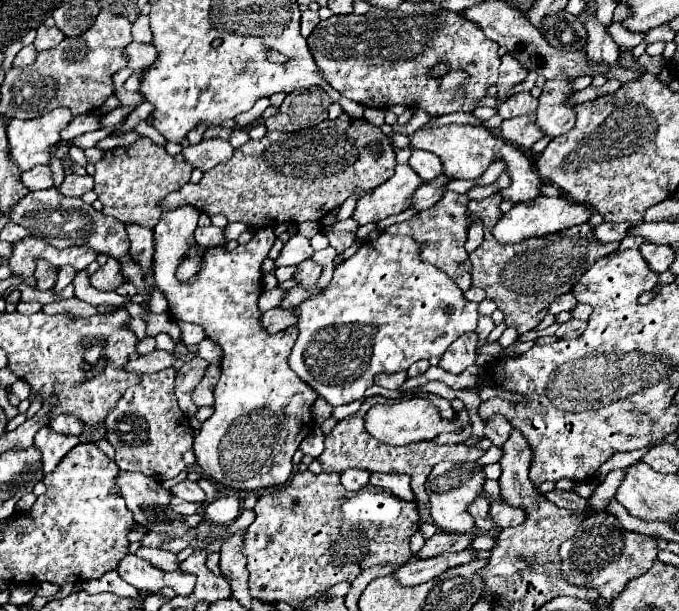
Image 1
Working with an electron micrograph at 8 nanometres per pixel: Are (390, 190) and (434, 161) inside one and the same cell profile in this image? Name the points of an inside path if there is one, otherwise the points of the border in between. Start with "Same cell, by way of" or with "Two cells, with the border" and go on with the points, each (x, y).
Two cells, with the border (408, 163), (412, 167), (412, 170), (414, 170), (414, 172), (418, 174), (420, 178), (422, 178), (423, 183)

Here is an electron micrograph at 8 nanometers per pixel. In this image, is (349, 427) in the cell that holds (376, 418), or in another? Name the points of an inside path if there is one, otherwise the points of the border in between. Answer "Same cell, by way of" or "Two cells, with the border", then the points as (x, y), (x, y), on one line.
Two cells, with the border (396, 401), (395, 404), (377, 403), (375, 406), (367, 409), (364, 416), (365, 429), (380, 442), (394, 446), (405, 446), (412, 442), (427, 439)

